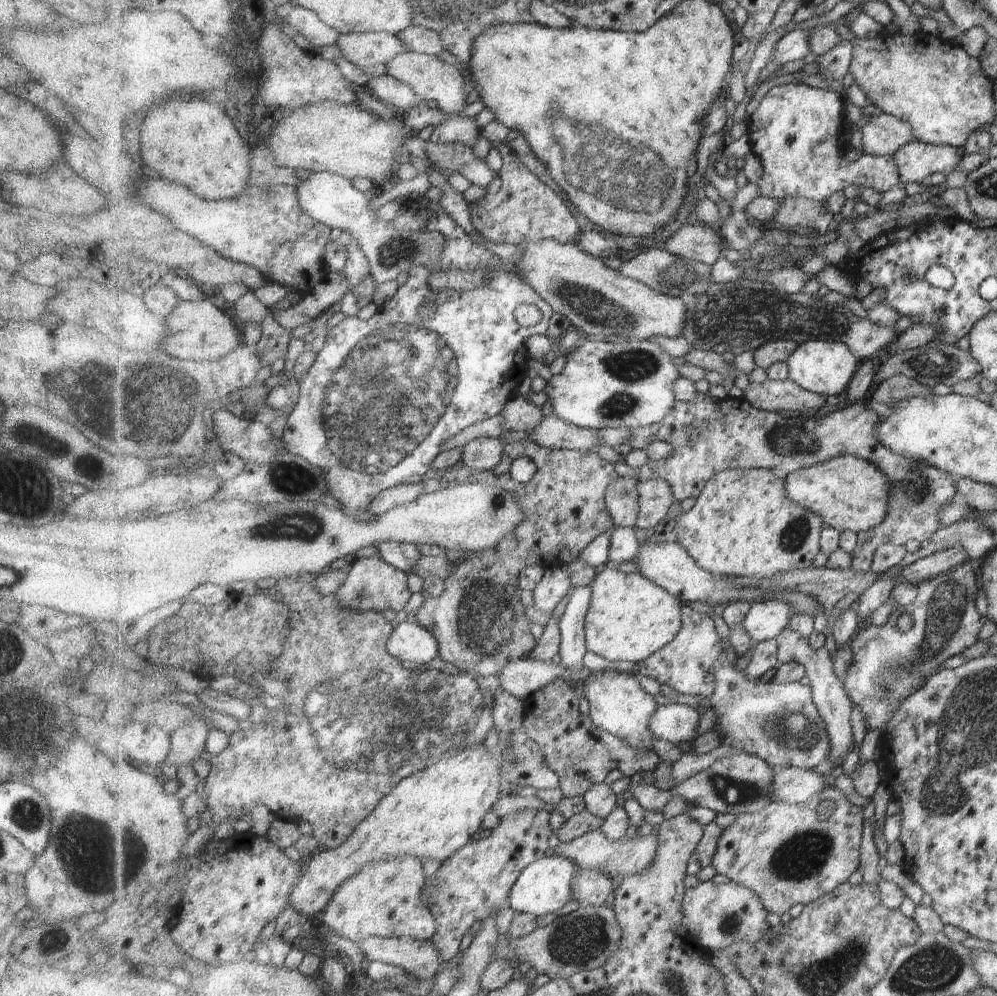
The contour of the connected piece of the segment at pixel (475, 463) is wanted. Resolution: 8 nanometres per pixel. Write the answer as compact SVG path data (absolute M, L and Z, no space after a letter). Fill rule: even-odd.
M481 438L463 447L462 462L476 470L489 471L505 458L506 445L497 438Z

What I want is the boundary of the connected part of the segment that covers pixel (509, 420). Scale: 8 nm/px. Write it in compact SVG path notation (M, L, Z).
M518 395L512 399L503 414L503 426L507 430L521 432L521 430L533 431L543 420L541 406L535 406L527 397Z

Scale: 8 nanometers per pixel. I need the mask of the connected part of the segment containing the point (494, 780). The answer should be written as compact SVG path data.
M485 744L475 748L465 748L463 752L455 753L441 759L441 762L417 772L415 776L406 777L405 782L400 782L393 793L389 793L378 803L377 809L365 818L364 822L343 842L339 847L331 847L319 851L307 860L303 878L299 886L291 892L291 905L299 913L309 917L319 917L329 906L337 890L349 880L357 876L363 868L371 862L389 862L393 858L411 854L420 861L439 860L441 862L452 858L459 850L465 848L481 829L483 818L494 811L496 803L502 798L501 764L496 750L487 750Z

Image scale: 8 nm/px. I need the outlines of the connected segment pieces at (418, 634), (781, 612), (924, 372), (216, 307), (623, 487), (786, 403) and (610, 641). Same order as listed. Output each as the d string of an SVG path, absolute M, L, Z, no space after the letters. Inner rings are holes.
M405 621L395 625L387 650L403 662L426 664L439 657L439 642L419 623Z
M781 600L759 602L753 604L743 625L757 643L775 640L789 627L789 622L796 616L793 612L793 606Z
M937 340L927 342L919 348L912 350L895 351L891 356L886 356L880 362L880 369L877 373L878 381L885 381L893 376L907 376L912 380L917 380L919 384L927 387L934 387L937 384L951 386L955 382L961 382L972 379L979 375L981 368L979 364L974 363L969 350L957 348L957 344L943 344Z
M214 294L208 295L205 300L181 300L173 314L167 316L167 326L169 332L163 340L163 352L183 361L217 361L246 344L244 333L238 332L239 326L236 328L233 320L221 311L220 301Z
M617 478L605 492L614 527L634 529L639 519L639 479Z
M766 379L761 384L751 383L746 390L742 400L748 401L753 407L760 410L767 410L770 412L789 412L789 411L811 411L812 409L819 410L821 404L825 404L825 396L804 390L797 382L793 380L785 381L771 381Z
M606 568L589 584L593 588L593 600L587 612L585 626L587 649L607 661L627 661L641 664L663 646L667 646L680 634L682 628L683 604L669 590L649 580L639 572L625 574Z

